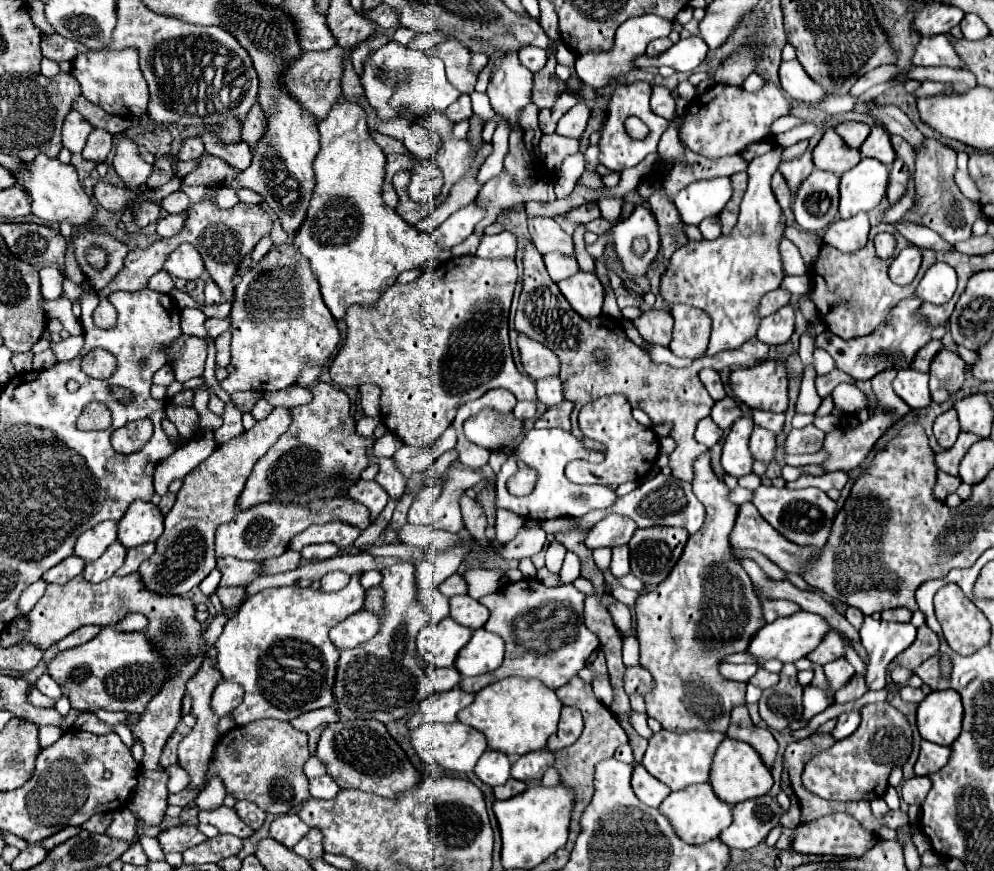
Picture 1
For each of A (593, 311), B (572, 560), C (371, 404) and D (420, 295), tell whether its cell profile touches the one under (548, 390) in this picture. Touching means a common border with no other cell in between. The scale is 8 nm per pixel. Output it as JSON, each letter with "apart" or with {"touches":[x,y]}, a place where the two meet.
{"A":"apart","B":"apart","C":"apart","D":{"touches":[536,391]}}

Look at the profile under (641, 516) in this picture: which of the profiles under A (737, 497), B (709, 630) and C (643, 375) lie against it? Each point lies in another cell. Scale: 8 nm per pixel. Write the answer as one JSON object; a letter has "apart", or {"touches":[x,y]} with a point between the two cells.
{"A":"apart","B":{"touches":[703,507]},"C":{"touches":[680,479]}}

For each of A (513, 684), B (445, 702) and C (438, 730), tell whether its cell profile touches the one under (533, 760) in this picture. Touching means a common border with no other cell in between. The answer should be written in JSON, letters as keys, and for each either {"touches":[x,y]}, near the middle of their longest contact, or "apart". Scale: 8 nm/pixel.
{"A":{"touches":[529,751]},"B":"apart","C":"apart"}

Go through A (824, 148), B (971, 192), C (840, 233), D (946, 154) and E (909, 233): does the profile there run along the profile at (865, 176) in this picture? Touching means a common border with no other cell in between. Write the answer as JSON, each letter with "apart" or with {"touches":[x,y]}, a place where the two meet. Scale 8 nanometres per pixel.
{"A":{"touches":[852,167]},"B":"apart","C":{"touches":[853,215]},"D":"apart","E":"apart"}

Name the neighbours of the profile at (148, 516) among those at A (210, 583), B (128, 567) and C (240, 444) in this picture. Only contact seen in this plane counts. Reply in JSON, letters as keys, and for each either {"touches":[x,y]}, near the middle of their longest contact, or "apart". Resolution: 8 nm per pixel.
{"A":"apart","B":{"touches":[141,544]},"C":{"touches":[163,529]}}

